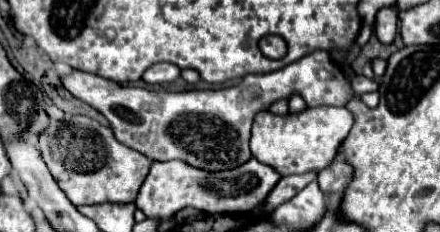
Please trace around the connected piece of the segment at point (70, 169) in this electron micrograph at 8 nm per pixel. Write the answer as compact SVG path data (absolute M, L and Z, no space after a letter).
M73 116L65 122L53 122L47 132L39 136L39 150L59 188L75 206L133 202L151 166L147 156L123 146L115 140L111 128L105 128L87 116Z

